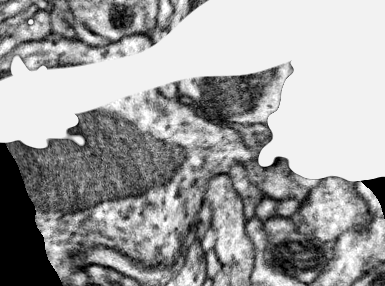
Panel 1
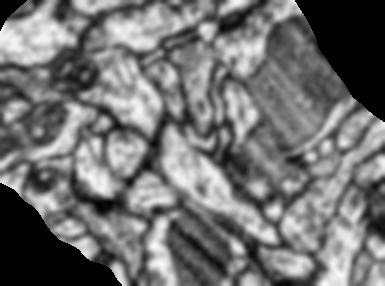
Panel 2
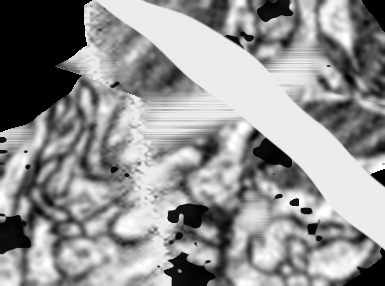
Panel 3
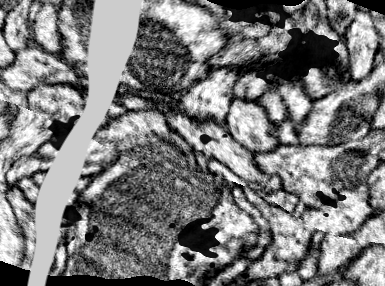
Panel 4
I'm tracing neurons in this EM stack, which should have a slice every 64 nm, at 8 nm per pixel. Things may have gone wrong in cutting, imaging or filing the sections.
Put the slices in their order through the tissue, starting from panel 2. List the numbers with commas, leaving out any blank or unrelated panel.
2, 4, 3, 1

